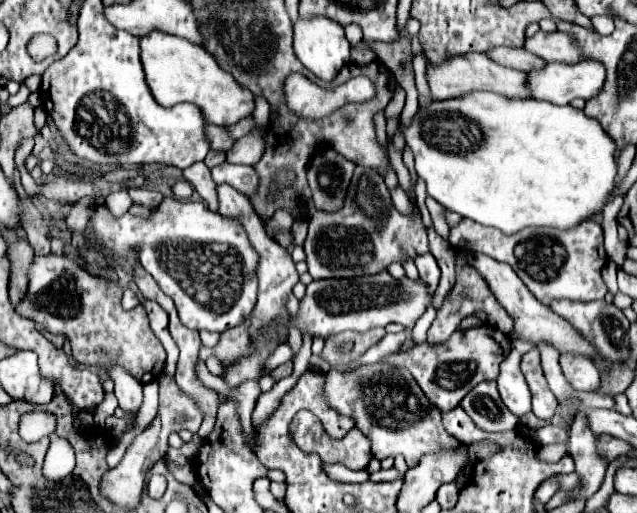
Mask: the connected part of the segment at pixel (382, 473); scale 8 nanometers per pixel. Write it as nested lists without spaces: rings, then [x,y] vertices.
[[[378,470],[370,476],[372,482],[380,482],[380,480],[402,480],[404,474],[400,474],[398,470]]]

